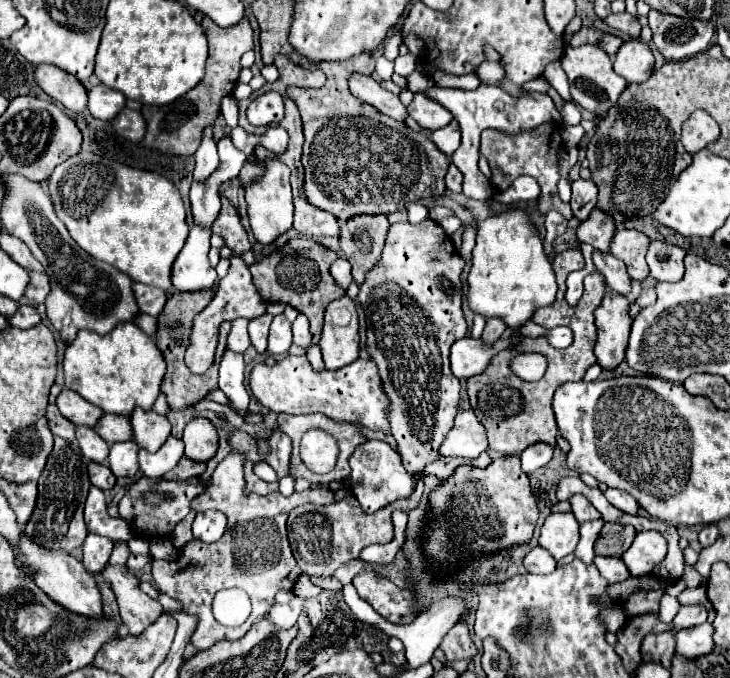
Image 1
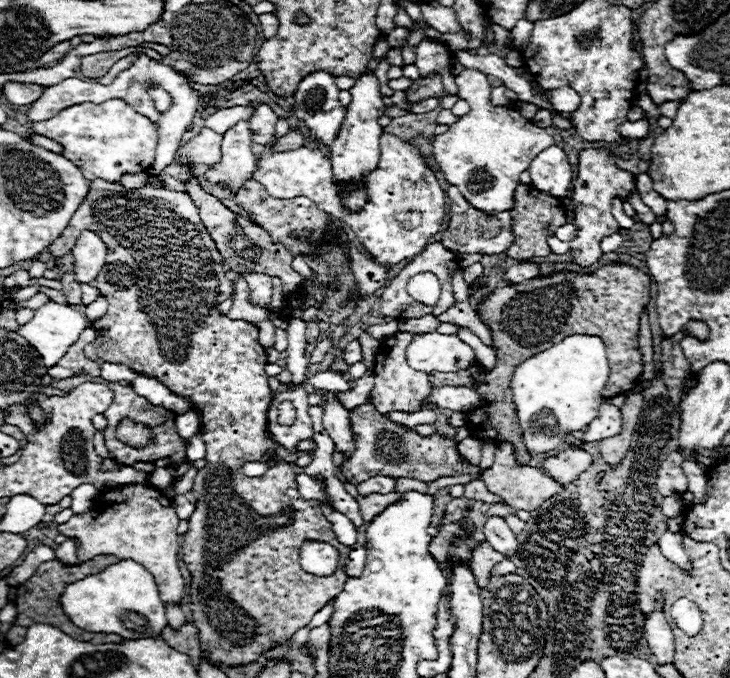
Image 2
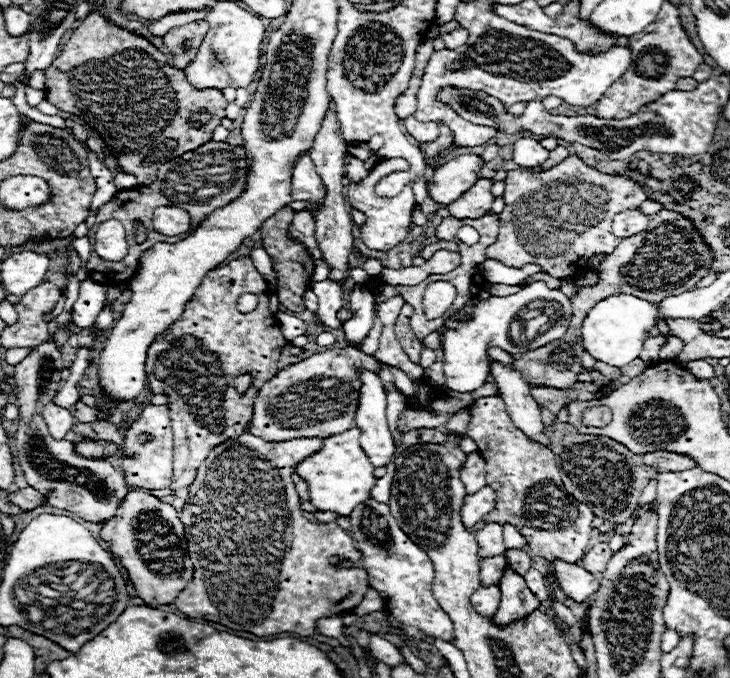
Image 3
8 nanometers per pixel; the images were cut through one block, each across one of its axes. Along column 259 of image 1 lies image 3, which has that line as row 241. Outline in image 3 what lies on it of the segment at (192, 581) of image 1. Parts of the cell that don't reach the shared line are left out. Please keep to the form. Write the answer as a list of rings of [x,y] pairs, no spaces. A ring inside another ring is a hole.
[[[568,156],[564,162],[556,164],[546,172],[510,170],[506,176],[504,200],[508,204],[500,214],[500,234],[498,240],[486,248],[486,256],[496,258],[510,268],[524,268],[526,264],[536,264],[550,276],[572,278],[590,270],[590,258],[598,254],[608,256],[616,250],[620,238],[612,234],[612,216],[626,208],[638,208],[642,202],[648,200],[648,196],[644,188],[632,178],[602,174],[586,166],[580,158]]]

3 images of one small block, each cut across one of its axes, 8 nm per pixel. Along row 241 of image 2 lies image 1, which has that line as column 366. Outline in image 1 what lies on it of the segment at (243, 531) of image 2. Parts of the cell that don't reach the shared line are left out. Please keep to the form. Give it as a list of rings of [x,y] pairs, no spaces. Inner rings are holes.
[[[354,56],[344,64],[320,62],[318,70],[326,74],[322,88],[288,86],[286,90],[302,116],[306,136],[302,154],[302,166],[306,170],[304,194],[310,204],[344,222],[356,214],[398,212],[414,200],[444,194],[444,174],[450,162],[432,140],[416,132],[412,140],[412,130],[404,122],[380,114],[348,90],[350,74],[374,72],[372,56]]]

